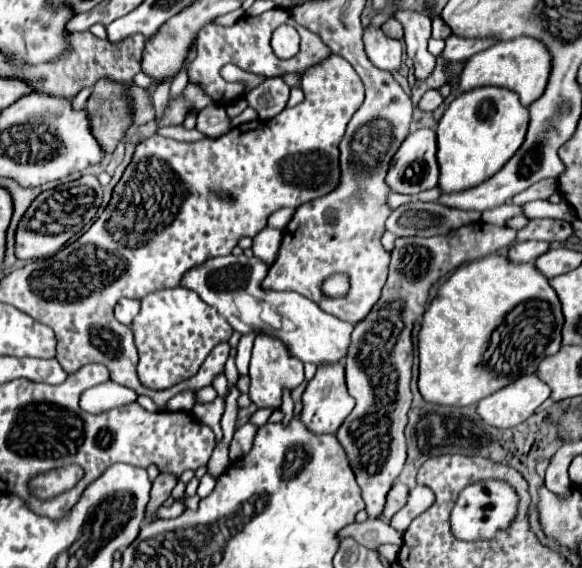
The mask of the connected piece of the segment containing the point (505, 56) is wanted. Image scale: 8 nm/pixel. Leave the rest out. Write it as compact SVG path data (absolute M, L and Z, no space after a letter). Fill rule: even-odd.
M518 36L514 40L500 42L498 46L474 54L464 64L458 86L460 90L474 90L478 86L502 86L514 90L520 96L520 102L524 106L530 106L544 94L550 70L552 70L552 58L550 52L546 50L546 44L530 36Z

